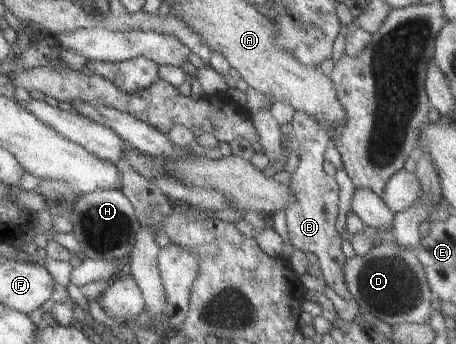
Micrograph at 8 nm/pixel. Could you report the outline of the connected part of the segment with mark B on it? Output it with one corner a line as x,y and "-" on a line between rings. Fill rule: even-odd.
302,111
294,112
285,129
288,140
296,149
300,159
296,167
291,169
289,178
290,191
294,193
294,201
284,209
285,225
288,241
293,249
303,252
312,259
320,269
320,279
332,289
338,297
350,302
350,293
344,285
342,265
345,257
340,250
340,236
336,233
336,211
338,211
338,187
332,176
322,172
323,153
329,142
328,123
318,123
318,119
310,117

